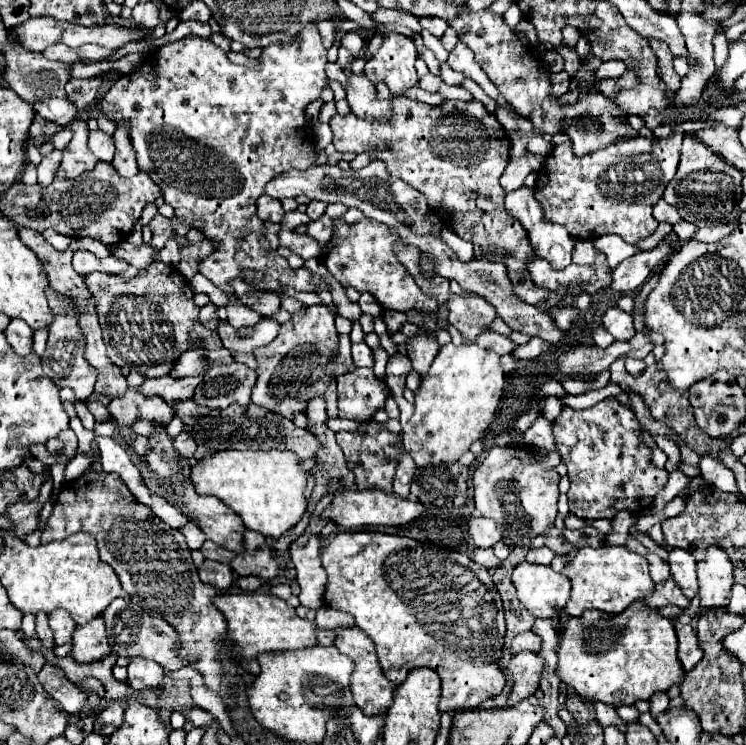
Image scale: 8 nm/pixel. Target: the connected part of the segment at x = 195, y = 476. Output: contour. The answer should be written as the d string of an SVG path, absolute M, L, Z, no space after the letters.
M218 451L192 467L190 481L198 493L218 497L248 529L258 531L264 537L278 539L292 529L308 509L308 497L304 495L308 473L302 469L300 457L288 451Z

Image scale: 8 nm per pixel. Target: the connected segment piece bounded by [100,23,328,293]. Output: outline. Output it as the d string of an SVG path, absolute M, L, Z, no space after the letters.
M308 23L306 29L302 29L296 37L292 37L290 41L276 41L276 43L270 43L268 47L262 49L262 55L258 59L260 67L258 69L250 69L250 67L244 67L244 65L234 65L228 55L218 47L214 45L210 39L200 39L200 37L186 37L182 41L174 41L174 43L166 43L162 45L154 57L146 59L134 73L130 75L124 75L120 77L112 89L102 97L100 101L100 109L110 117L114 119L116 123L122 123L122 121L130 121L130 139L132 139L132 145L134 145L134 151L136 151L136 159L138 159L138 167L142 171L146 171L152 181L162 189L162 197L168 205L174 207L176 211L176 217L184 219L190 227L196 227L200 229L208 239L212 239L214 243L218 243L216 251L208 257L204 257L200 261L200 273L204 277L208 277L216 287L224 289L226 293L232 293L228 281L234 279L234 277L242 277L240 271L242 269L254 269L260 275L264 275L264 279L260 281L260 289L262 291L276 291L278 287L294 287L296 291L314 291L318 285L328 289L328 285L308 273L304 267L302 269L290 269L288 261L284 257L280 257L276 251L270 251L266 239L262 237L262 231L264 231L264 221L256 215L256 199L264 193L264 187L270 179L274 179L278 173L282 171L288 171L288 169L308 169L308 167L314 167L316 165L316 159L318 159L318 153L314 149L314 141L310 137L310 127L308 127L308 121L306 121L306 105L312 103L314 99L320 97L322 89L328 85L328 77L326 77L326 65L328 65L328 59L326 59L326 49L322 45L322 39L320 39L320 33L316 29L314 23Z

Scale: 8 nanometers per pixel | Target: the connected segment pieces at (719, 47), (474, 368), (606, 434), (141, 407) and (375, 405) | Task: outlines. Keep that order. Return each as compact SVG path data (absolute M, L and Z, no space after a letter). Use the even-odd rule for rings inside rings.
M718 33L718 35L714 35L714 61L716 61L716 65L722 65L722 61L726 59L726 43L728 43L728 39L724 37L724 33Z
M444 345L436 355L426 381L420 383L414 401L414 415L402 431L406 453L418 467L458 461L474 441L490 427L502 397L504 369L500 355L478 345Z
M612 397L584 411L566 407L554 421L554 437L562 461L568 465L570 503L578 503L578 509L584 503L582 517L606 519L616 511L644 513L668 481L668 471L652 465L652 451L640 441L634 413Z
M128 389L122 399L112 399L108 403L108 413L118 425L134 425L136 421L168 425L174 417L174 411L166 401L158 397L142 397L136 389Z
M356 367L346 375L338 375L336 383L340 419L370 421L390 395L386 381L378 379L370 367Z

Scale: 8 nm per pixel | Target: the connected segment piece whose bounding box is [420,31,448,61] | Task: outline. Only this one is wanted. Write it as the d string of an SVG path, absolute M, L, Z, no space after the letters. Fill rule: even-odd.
M422 31L420 35L422 35L424 45L438 57L438 61L446 61L446 59L448 59L448 51L442 47L442 43L440 43L438 37L434 37L432 33L426 33L426 31Z

